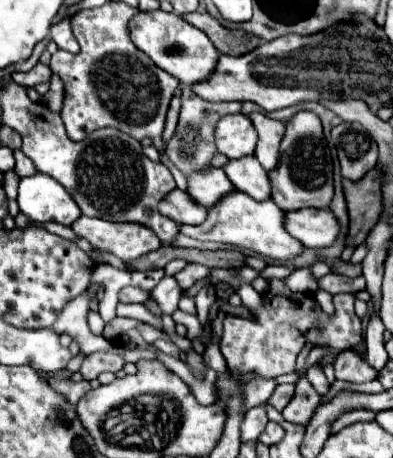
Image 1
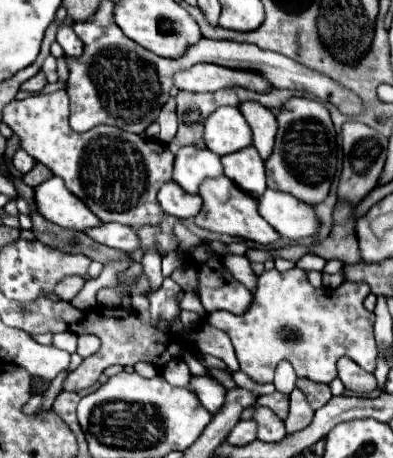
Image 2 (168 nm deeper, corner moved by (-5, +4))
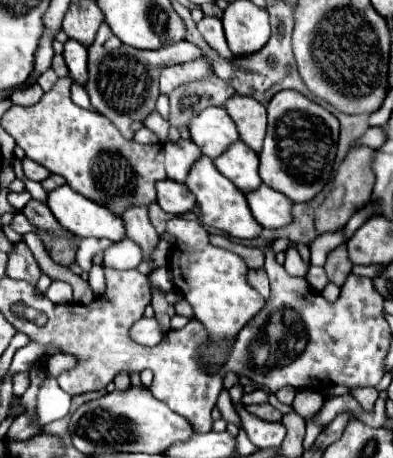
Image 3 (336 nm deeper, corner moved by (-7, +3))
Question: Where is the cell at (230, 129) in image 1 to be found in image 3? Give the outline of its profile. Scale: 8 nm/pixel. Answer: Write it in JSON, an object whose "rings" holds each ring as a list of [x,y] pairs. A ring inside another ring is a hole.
{"rings":[[[207,107],[195,115],[189,123],[189,133],[191,141],[211,159],[239,139],[237,127],[223,107]]]}

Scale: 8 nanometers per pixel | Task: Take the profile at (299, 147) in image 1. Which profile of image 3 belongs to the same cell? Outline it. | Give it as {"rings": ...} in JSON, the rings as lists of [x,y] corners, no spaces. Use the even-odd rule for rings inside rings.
{"rings":[[[279,91],[267,105],[267,135],[259,153],[261,181],[293,203],[313,199],[329,181],[337,151],[339,121],[321,105],[295,91]]]}

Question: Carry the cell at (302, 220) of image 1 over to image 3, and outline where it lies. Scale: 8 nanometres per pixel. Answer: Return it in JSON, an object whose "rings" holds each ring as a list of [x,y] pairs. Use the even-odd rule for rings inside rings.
{"rings":[[[261,185],[255,191],[245,193],[247,205],[251,209],[251,215],[255,217],[255,221],[261,227],[269,227],[269,229],[279,229],[289,225],[291,219],[291,201],[281,195],[279,191]]]}

